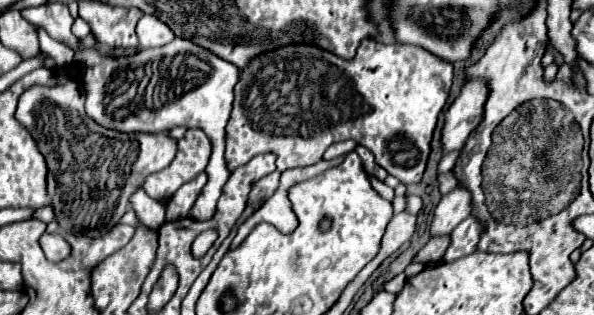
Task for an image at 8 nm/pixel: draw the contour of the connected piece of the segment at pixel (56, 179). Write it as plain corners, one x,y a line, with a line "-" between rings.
74,80
52,87
36,85
20,95
16,119
30,131
46,159
48,197
60,231
96,239
122,219
130,205
130,195
142,187
144,179
172,163
176,141
168,133
122,134
103,127
95,129
100,135
84,135
84,124
94,132
94,122
85,113
85,100
83,85

